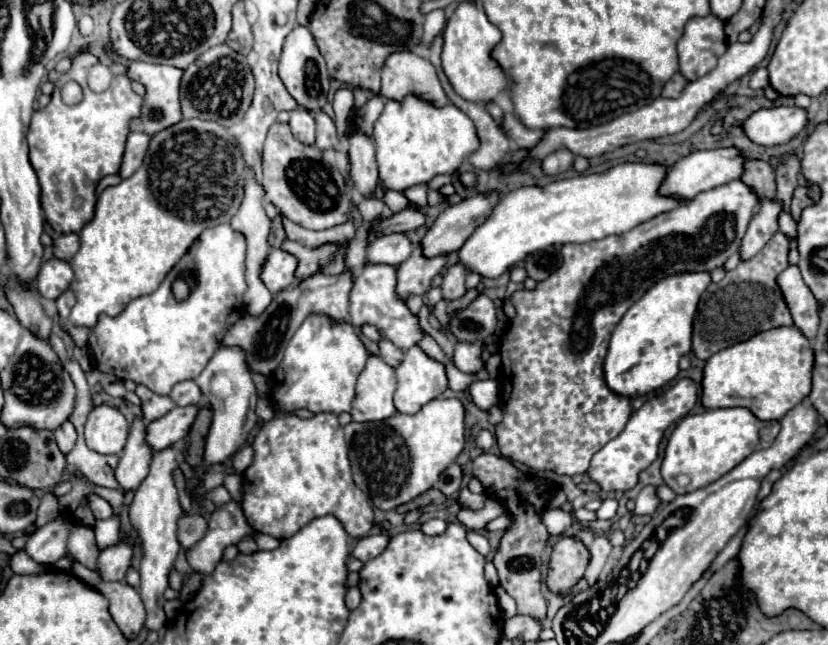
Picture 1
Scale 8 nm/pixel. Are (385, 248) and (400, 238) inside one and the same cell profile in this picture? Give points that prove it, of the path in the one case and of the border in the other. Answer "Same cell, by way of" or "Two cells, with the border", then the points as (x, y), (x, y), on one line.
Same cell, by way of (383, 246)

